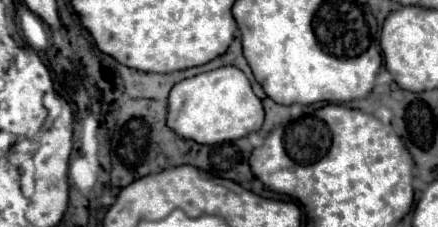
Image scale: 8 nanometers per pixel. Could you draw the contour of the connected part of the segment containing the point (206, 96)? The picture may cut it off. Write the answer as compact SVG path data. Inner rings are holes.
M223 66L181 80L173 86L169 94L167 124L179 136L199 144L221 144L259 130L263 126L263 106L253 94L247 76L235 66Z

